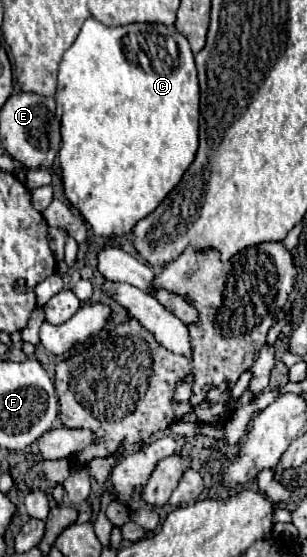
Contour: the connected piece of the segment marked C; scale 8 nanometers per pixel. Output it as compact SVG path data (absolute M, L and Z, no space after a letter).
M87 19L75 43L65 51L63 61L59 65L59 85L55 95L56 111L61 124L61 149L59 149L59 165L63 169L63 191L73 207L81 211L85 221L91 225L91 231L101 237L123 237L129 235L133 225L153 213L157 205L167 197L167 193L181 181L183 173L195 159L195 151L199 145L200 88L197 83L197 69L193 61L193 53L189 41L175 29L159 23L131 23L121 27L107 27L97 19Z

